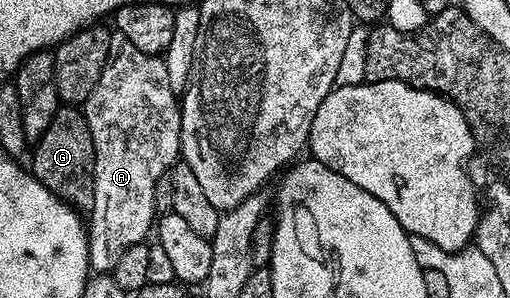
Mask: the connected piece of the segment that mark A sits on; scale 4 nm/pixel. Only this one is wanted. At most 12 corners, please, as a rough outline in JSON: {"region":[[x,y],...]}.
{"region":[[122,34],[87,96],[88,256],[110,274],[179,161],[165,61]]}

